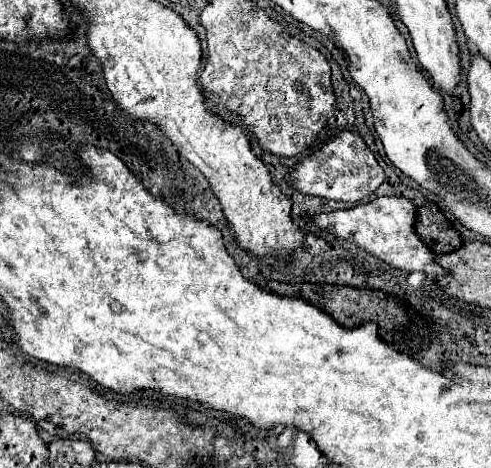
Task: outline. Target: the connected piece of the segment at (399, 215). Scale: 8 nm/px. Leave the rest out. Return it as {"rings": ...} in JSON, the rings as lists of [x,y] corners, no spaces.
{"rings":[[[377,197],[369,203],[355,205],[345,211],[331,211],[315,215],[315,223],[333,233],[339,239],[355,241],[359,247],[369,251],[371,255],[387,261],[389,265],[403,271],[423,271],[427,275],[445,277],[447,269],[437,265],[435,255],[423,245],[423,239],[415,233],[415,211],[417,207],[405,197]]]}

